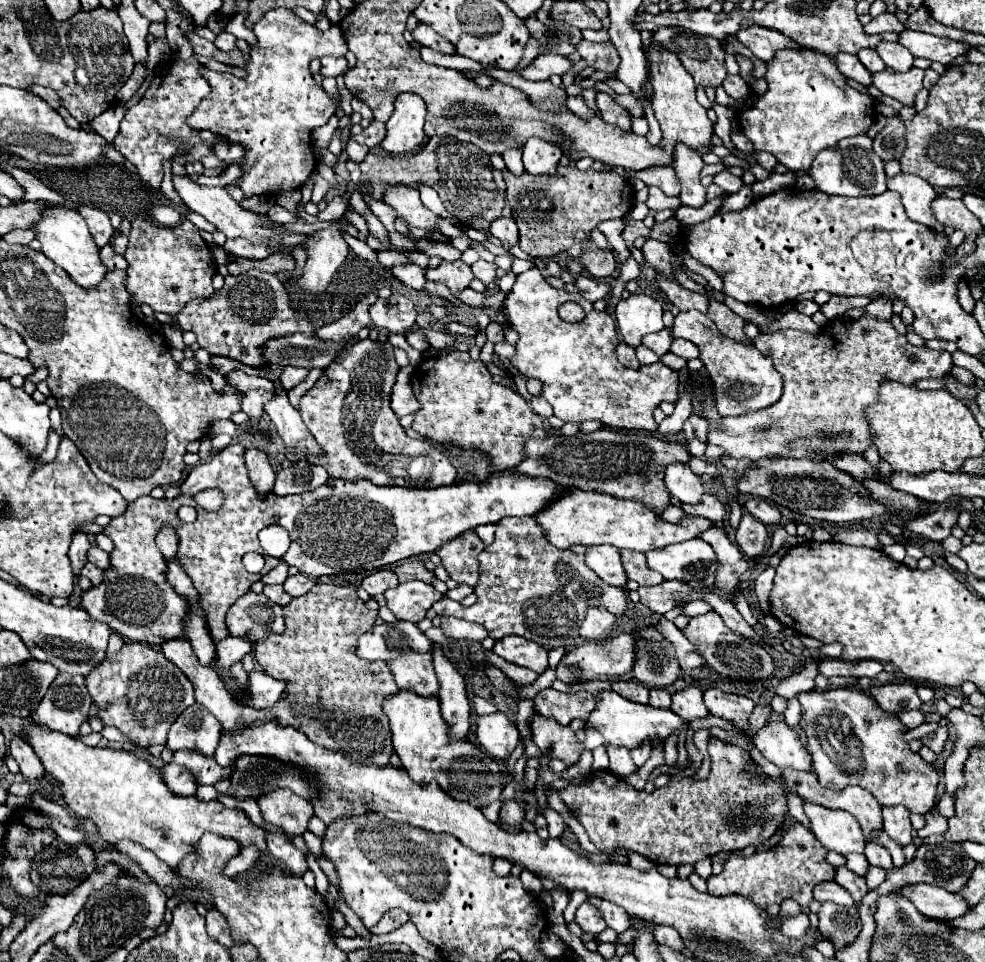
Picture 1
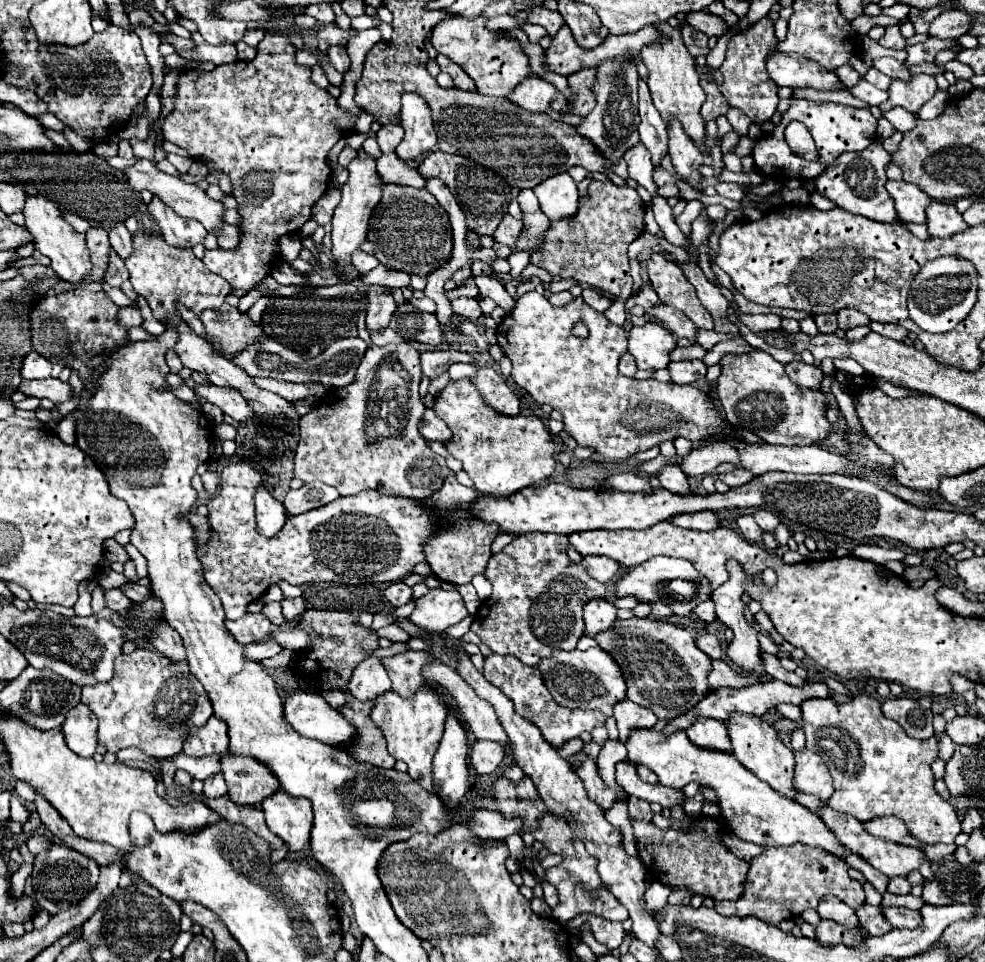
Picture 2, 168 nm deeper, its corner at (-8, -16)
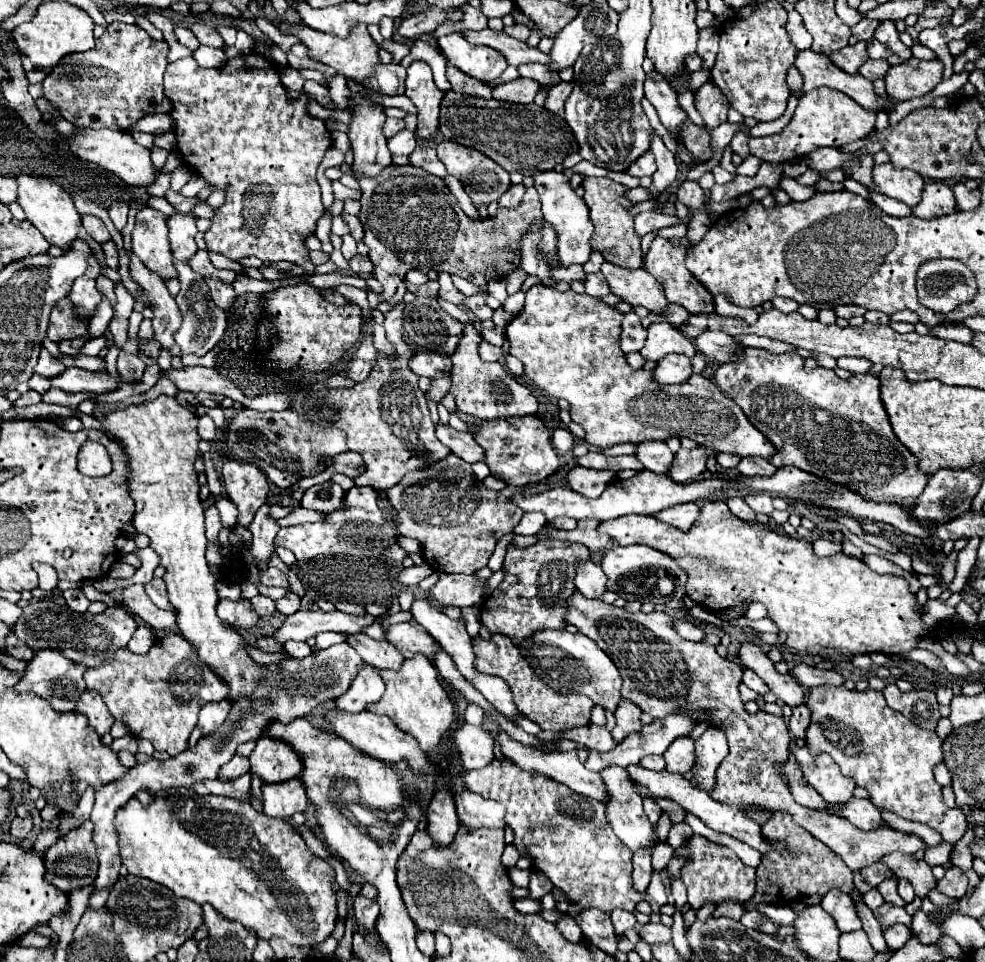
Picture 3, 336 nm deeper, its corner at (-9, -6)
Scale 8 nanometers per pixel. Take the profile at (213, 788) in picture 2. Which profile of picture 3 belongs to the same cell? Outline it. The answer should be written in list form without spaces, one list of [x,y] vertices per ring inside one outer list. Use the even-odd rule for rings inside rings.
[[[235,754],[233,760],[227,762],[227,764],[221,768],[221,772],[219,772],[219,780],[223,780],[223,782],[227,782],[227,780],[235,780],[235,778],[247,774],[247,772],[249,772],[249,762],[247,762],[247,758]]]

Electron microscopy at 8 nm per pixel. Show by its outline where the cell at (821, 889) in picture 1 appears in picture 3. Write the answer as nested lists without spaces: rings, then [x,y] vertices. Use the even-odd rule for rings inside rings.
[[[829,890],[821,902],[821,908],[827,910],[837,928],[841,932],[855,932],[855,930],[861,930],[861,920],[857,918],[857,912],[855,912],[855,904],[851,900],[849,894],[841,892],[841,890]]]

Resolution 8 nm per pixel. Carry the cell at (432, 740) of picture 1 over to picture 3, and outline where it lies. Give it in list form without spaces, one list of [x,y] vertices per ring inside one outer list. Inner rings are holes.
[[[415,654],[415,658],[403,660],[401,670],[397,672],[379,670],[379,676],[383,678],[387,686],[385,694],[381,696],[377,704],[369,704],[367,710],[389,716],[395,722],[395,726],[399,726],[399,730],[411,734],[425,752],[431,752],[440,743],[441,738],[447,734],[455,718],[453,702],[449,694],[445,692],[445,688],[441,686],[437,678],[437,668],[433,666],[433,662],[423,654]]]

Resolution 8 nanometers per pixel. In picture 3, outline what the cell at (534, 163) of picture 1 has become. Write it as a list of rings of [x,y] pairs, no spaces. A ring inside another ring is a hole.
[[[555,170],[537,174],[535,176],[535,188],[537,188],[539,196],[541,196],[543,218],[557,232],[557,254],[561,258],[561,264],[563,266],[585,264],[589,260],[589,254],[591,254],[589,238],[593,234],[593,222],[589,218],[589,208],[587,208],[585,200],[577,198],[577,194],[573,192],[573,188],[565,180],[565,176],[561,172],[555,172]]]

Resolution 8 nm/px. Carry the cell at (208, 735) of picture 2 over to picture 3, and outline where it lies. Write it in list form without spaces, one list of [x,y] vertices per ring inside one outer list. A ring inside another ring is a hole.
[[[223,700],[223,702],[209,702],[201,708],[199,712],[199,726],[203,730],[203,734],[211,734],[217,730],[217,726],[223,724],[223,720],[227,718],[231,710],[231,702]]]

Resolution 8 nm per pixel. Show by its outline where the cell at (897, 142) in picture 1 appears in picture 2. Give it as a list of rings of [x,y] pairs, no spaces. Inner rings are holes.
[[[892,108],[892,110],[888,110],[888,112],[884,112],[884,118],[888,118],[890,122],[892,122],[892,126],[898,130],[898,132],[908,132],[910,128],[914,128],[914,124],[916,124],[916,114],[912,114],[912,112],[906,112],[904,108]]]

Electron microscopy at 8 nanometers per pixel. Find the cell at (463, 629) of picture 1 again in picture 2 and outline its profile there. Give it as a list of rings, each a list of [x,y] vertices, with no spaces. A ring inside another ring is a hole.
[[[408,650],[392,658],[384,658],[384,666],[392,680],[392,690],[398,696],[410,698],[414,696],[414,692],[418,692],[420,686],[428,686],[438,692],[436,684],[430,684],[430,680],[422,680],[422,664],[426,664],[426,660],[430,660],[430,652],[426,650]]]

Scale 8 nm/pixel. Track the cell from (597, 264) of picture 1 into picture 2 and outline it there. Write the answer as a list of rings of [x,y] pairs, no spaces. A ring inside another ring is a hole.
[[[592,180],[588,196],[578,200],[578,212],[570,216],[570,220],[550,220],[546,240],[542,240],[542,252],[534,252],[534,260],[530,262],[552,276],[574,278],[624,302],[632,294],[626,250],[628,244],[644,232],[644,212],[646,204],[634,188]]]

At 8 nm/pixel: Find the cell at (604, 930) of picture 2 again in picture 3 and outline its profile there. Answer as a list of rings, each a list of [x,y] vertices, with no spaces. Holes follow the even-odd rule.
[[[621,908],[613,910],[611,920],[613,920],[613,926],[615,926],[615,932],[617,932],[617,934],[623,934],[625,930],[633,928],[635,922],[637,922],[635,916],[633,916],[633,912],[627,912],[627,910],[621,910]]]

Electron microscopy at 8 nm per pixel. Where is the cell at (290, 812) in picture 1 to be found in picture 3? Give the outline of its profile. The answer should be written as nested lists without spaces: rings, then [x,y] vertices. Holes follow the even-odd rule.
[[[299,778],[277,784],[263,784],[261,796],[263,812],[271,818],[291,818],[295,812],[307,810],[307,794]]]

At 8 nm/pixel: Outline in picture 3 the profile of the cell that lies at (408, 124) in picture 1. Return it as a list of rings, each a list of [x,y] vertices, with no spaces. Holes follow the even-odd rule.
[[[415,60],[407,68],[407,92],[411,102],[419,110],[419,130],[417,138],[429,138],[437,132],[439,122],[439,106],[443,100],[443,92],[435,86],[431,68],[423,60]]]

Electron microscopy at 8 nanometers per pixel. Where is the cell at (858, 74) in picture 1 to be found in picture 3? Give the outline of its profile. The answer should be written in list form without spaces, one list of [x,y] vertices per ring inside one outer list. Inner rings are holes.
[[[857,42],[855,46],[845,46],[843,50],[837,50],[835,54],[831,54],[831,62],[835,66],[839,66],[841,70],[849,72],[849,74],[855,74],[859,70],[859,66],[869,58],[867,56],[867,44],[865,42]]]

